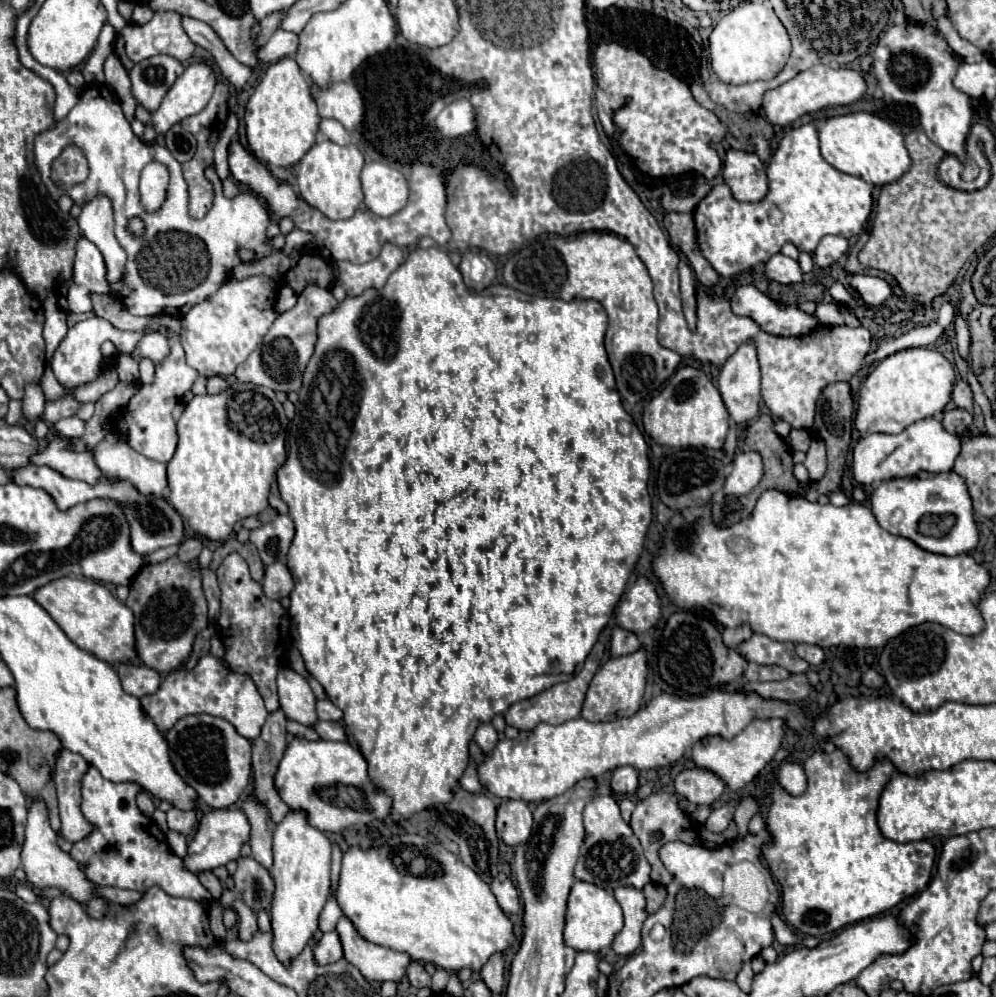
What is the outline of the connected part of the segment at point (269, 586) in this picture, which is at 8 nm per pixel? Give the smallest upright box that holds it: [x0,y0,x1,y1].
[262,563,294,601]

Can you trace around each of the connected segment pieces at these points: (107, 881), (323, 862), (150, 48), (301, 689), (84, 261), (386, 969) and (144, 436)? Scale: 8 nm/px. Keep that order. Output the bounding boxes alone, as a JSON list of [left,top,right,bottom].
[[70,767,212,903],[270,811,332,965],[114,13,194,69],[276,665,318,725],[66,235,110,313],[336,917,410,981],[124,333,198,463]]

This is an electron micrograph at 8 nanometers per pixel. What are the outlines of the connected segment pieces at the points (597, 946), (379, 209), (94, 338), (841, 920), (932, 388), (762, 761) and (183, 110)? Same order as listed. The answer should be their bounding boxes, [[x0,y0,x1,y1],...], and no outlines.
[[564,881,624,953],[362,161,408,217],[50,317,144,387],[764,749,936,935],[854,347,954,433],[692,719,784,791],[148,63,216,135]]

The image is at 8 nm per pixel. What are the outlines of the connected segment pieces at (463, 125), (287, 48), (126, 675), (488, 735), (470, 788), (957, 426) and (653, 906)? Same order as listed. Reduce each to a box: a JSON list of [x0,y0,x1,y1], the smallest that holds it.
[[436,99,476,137],[260,29,298,63],[118,663,160,697],[474,723,498,755],[460,763,482,793],[940,407,974,435],[644,883,666,913]]

